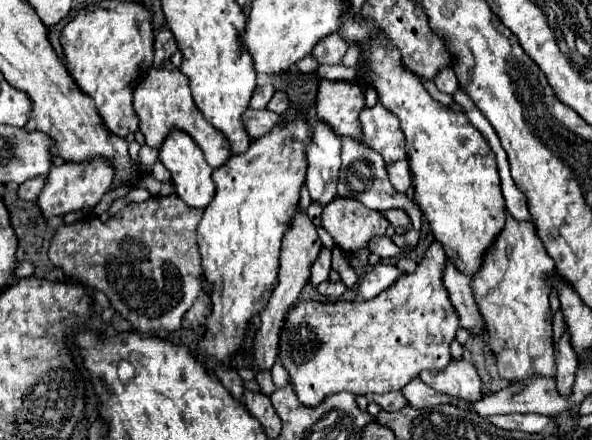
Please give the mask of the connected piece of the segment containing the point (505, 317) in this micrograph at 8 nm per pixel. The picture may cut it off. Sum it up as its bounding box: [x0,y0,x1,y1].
[472,214,556,382]

